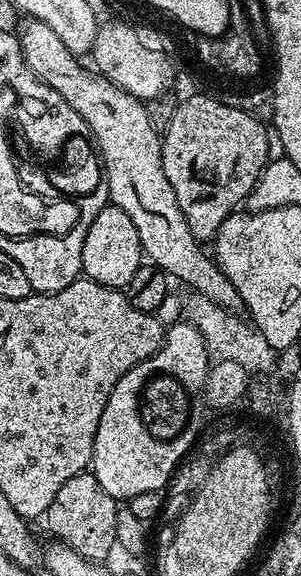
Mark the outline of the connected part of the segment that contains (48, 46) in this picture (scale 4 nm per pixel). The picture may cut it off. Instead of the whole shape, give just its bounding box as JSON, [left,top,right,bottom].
[16,18,245,313]

